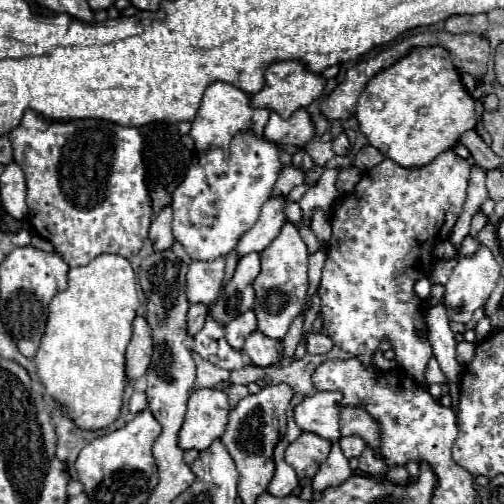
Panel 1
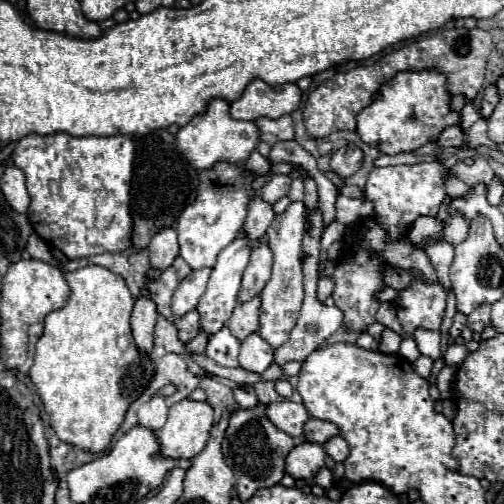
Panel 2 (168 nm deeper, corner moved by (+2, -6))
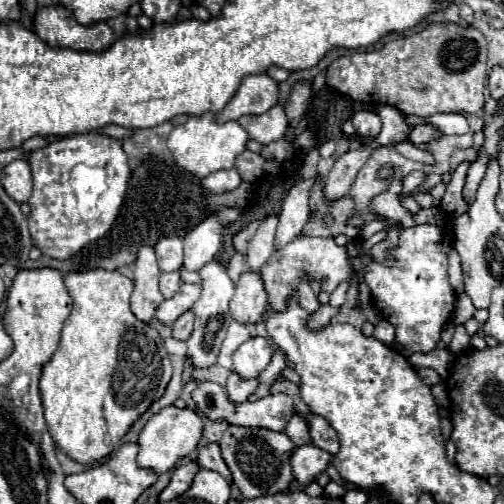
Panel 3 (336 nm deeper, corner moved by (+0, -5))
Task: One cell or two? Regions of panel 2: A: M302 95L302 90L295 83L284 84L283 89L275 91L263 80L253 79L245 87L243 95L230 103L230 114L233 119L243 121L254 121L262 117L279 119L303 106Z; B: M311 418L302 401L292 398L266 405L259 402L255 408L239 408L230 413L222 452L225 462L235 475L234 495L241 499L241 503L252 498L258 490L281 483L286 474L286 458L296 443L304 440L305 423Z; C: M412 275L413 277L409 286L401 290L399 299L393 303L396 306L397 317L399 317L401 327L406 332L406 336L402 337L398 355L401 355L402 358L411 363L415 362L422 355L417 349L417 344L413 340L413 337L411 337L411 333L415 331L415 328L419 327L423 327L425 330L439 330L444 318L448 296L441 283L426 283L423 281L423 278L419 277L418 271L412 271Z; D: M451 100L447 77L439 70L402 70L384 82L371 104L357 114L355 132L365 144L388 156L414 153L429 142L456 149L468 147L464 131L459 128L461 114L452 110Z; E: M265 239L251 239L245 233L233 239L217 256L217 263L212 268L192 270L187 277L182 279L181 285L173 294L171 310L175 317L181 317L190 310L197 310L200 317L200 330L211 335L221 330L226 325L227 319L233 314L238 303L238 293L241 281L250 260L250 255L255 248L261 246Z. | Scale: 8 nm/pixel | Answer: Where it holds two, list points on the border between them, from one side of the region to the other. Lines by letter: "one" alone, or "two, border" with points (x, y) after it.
A: one
B: two, border (266, 405), (264, 408), (265, 415), (279, 429), (282, 429), (298, 440)
C: one
D: two, border (458, 126), (450, 125), (446, 127), (436, 138), (436, 141)
E: two, border (212, 268), (206, 288), (198, 299), (196, 308)

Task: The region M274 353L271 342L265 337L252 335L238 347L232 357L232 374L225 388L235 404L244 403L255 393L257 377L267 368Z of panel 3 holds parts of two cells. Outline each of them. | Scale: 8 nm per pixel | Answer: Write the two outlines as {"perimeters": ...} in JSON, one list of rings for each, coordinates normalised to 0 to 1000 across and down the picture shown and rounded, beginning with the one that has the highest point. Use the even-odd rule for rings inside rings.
{"perimeters":[[[[502,663],[468,692],[460,708],[460,738],[484,752],[510,750],[538,718],[542,700],[542,688],[530,671]]],[[[460,738],[446,762],[452,786],[466,802],[490,796],[490,790],[506,780],[510,766],[510,750],[484,752],[484,748],[474,746],[474,742],[466,738]]]]}

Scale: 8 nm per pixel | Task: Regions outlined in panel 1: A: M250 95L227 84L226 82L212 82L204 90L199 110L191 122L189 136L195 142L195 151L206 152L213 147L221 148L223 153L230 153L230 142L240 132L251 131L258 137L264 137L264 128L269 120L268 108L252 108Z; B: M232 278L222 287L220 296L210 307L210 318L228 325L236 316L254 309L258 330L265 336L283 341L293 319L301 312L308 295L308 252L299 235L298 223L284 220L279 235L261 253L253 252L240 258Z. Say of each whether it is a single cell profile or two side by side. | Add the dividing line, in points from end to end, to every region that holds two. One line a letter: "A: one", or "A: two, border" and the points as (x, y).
A: one
B: two, border (260, 253), (260, 271), (253, 281), (255, 294), (253, 307)

